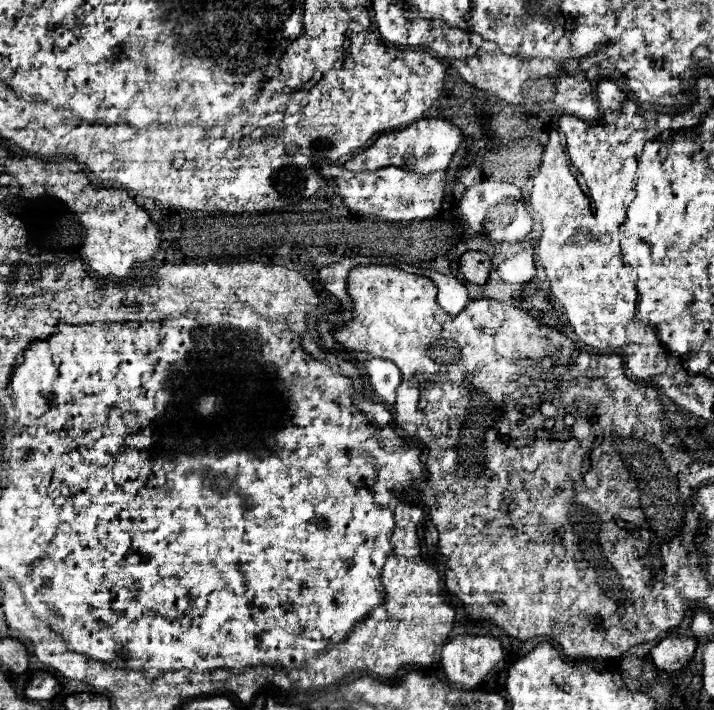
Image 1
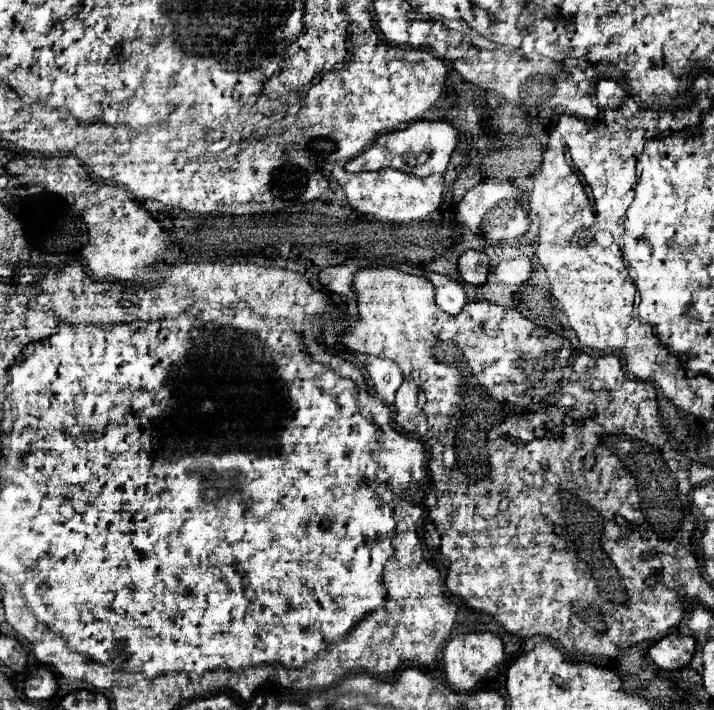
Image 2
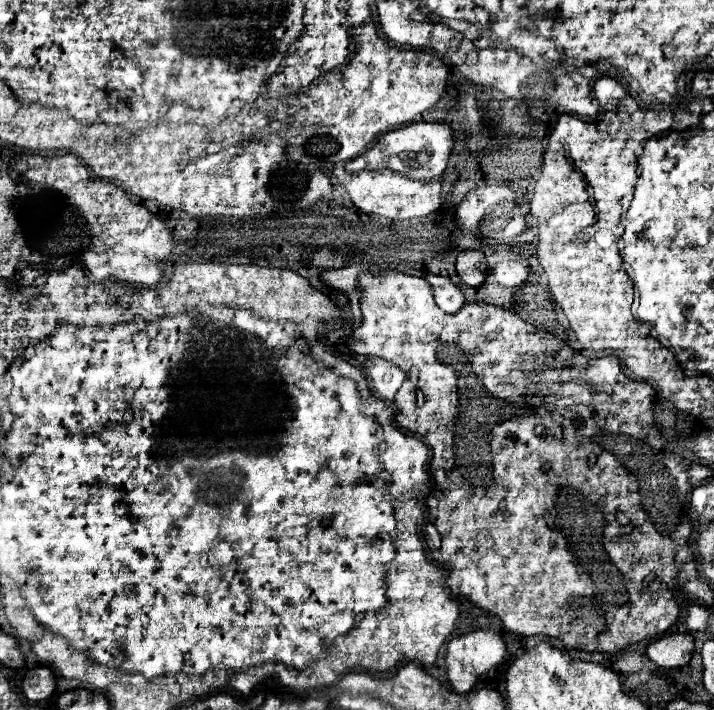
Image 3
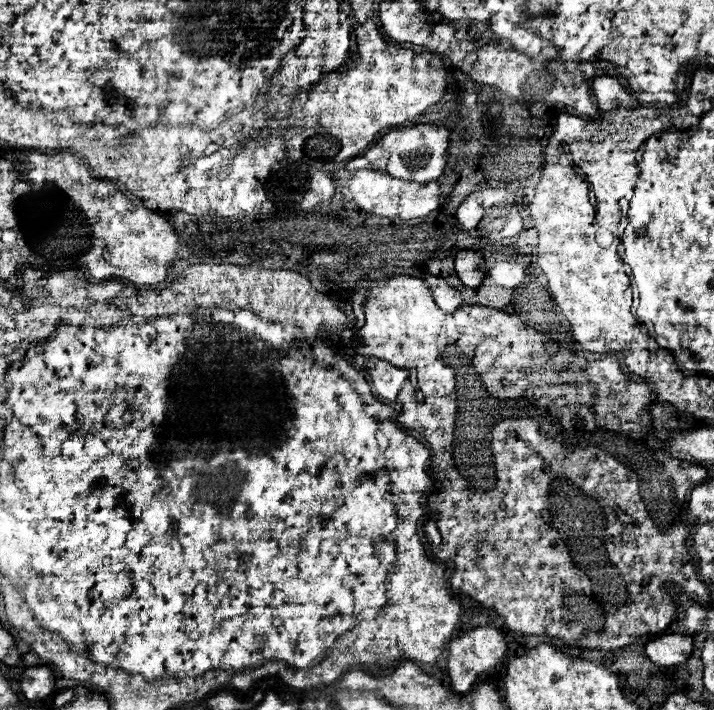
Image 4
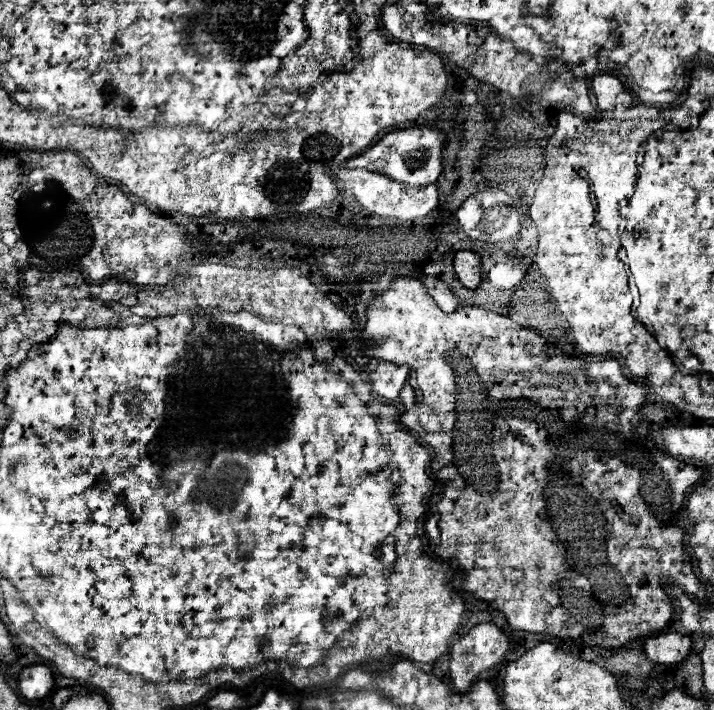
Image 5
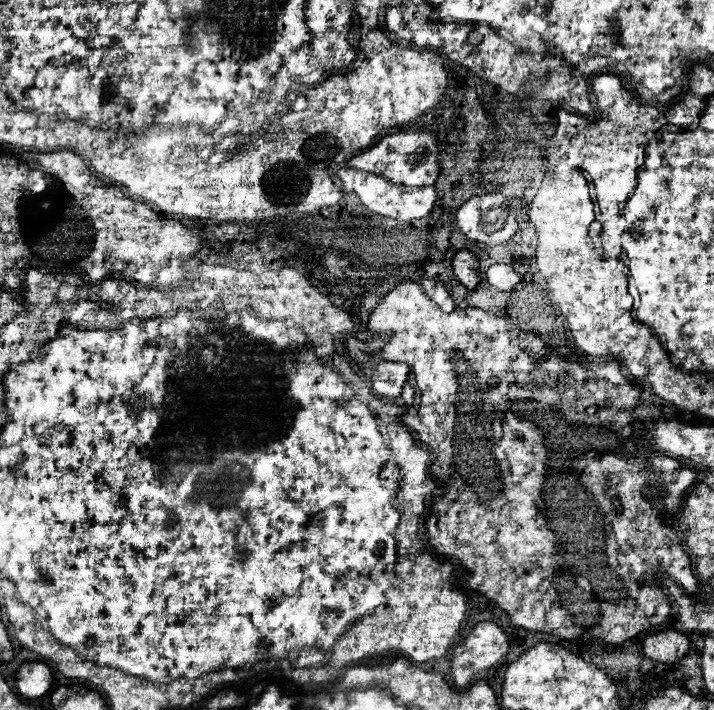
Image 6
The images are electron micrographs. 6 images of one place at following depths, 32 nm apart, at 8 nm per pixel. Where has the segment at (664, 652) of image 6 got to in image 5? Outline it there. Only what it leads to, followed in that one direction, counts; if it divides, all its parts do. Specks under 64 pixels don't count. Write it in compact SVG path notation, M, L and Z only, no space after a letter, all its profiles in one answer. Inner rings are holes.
M676 632L658 634L646 640L644 652L652 662L678 664L690 654L690 638Z

